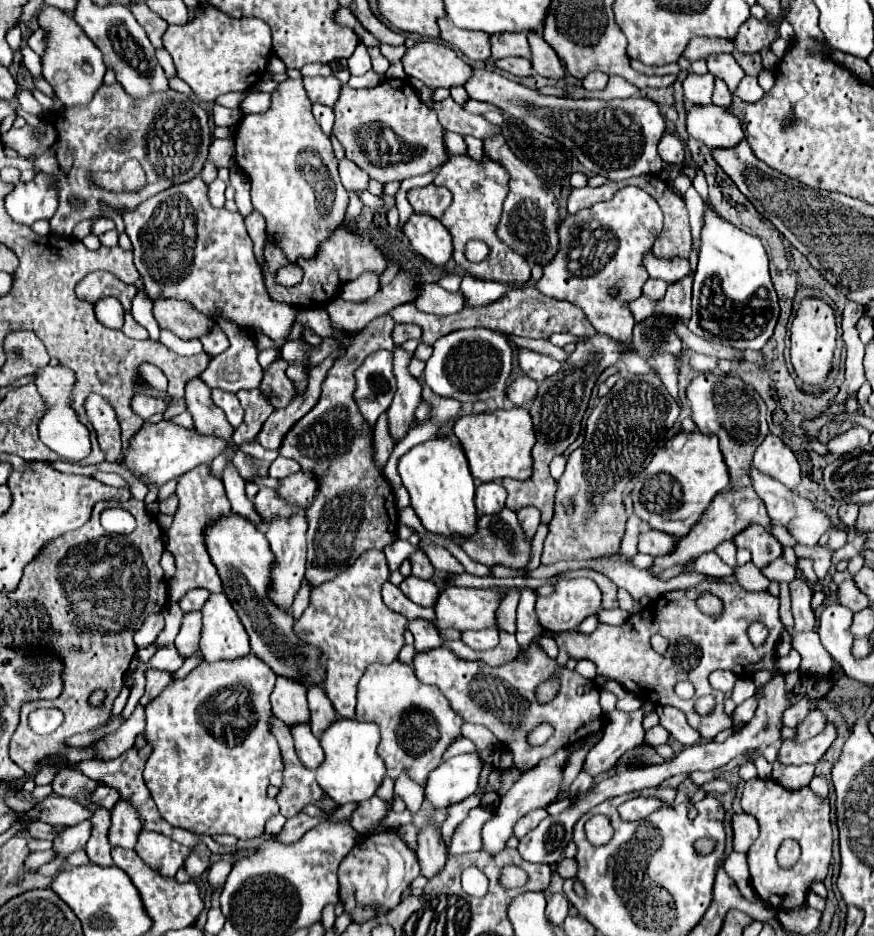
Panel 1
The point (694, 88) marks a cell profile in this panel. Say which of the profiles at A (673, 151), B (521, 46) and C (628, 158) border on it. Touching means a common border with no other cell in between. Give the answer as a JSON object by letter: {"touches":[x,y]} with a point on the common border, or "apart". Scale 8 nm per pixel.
{"A":"apart","B":"apart","C":"apart"}

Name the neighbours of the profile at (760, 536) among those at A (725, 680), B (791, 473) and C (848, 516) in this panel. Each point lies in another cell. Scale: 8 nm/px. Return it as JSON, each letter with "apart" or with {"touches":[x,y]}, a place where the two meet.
{"A":"apart","B":"apart","C":"apart"}

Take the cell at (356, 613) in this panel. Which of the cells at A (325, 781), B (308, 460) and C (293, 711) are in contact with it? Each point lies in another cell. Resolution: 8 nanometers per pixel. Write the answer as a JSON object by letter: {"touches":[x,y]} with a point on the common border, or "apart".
{"A":{"touches":[346,718]},"B":{"touches":[348,565]},"C":"apart"}

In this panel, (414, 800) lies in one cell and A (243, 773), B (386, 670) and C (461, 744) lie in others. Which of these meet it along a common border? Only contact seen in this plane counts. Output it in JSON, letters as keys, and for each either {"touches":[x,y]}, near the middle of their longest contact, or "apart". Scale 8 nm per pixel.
{"A":"apart","B":{"touches":[411,779]},"C":"apart"}

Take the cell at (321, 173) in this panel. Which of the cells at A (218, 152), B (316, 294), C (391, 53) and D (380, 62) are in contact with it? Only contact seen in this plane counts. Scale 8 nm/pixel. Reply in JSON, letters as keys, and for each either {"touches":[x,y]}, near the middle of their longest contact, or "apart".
{"A":{"touches":[234,152]},"B":{"touches":[319,244]},"C":"apart","D":"apart"}

